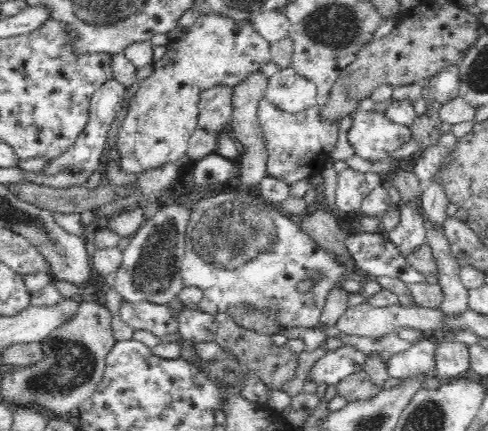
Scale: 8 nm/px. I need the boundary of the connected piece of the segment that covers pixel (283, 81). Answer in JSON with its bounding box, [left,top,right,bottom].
[265,65,316,113]

